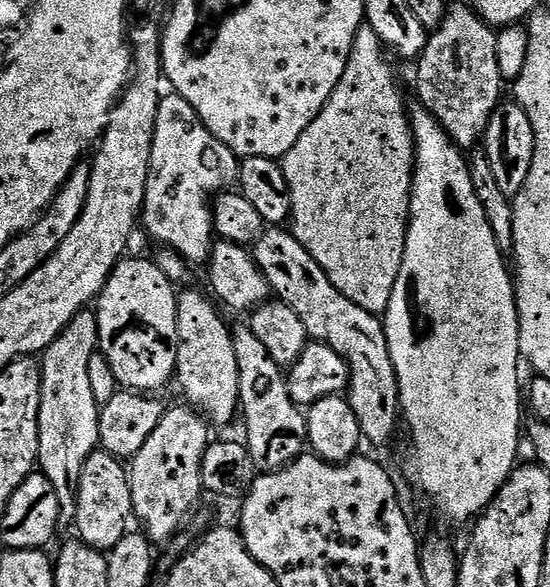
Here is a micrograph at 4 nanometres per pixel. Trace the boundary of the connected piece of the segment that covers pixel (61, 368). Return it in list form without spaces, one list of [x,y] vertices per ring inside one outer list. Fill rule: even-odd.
[[[91,310],[79,311],[71,324],[41,355],[41,408],[38,409],[38,469],[53,484],[59,501],[59,520],[74,523],[75,493],[83,462],[99,443],[99,411],[89,379],[89,360],[99,339],[98,317]]]

